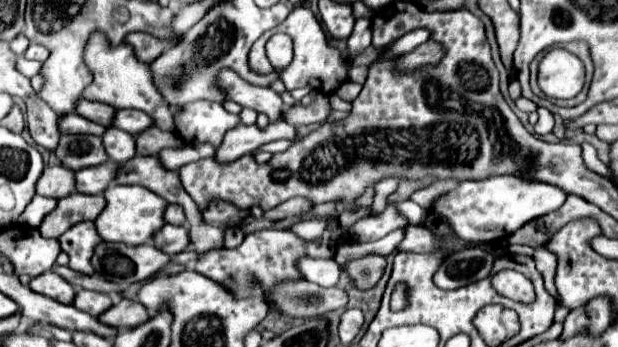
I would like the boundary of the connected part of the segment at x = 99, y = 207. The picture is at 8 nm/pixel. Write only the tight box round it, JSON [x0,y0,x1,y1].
[39,193,105,239]

